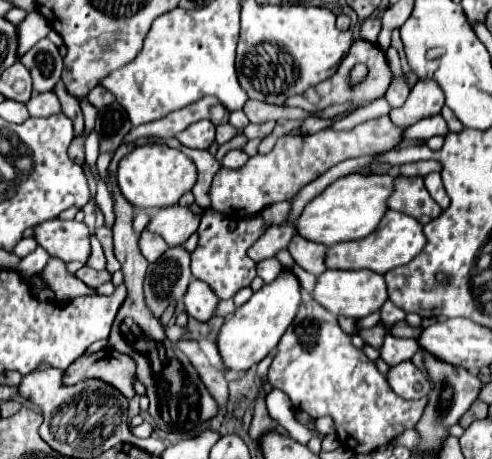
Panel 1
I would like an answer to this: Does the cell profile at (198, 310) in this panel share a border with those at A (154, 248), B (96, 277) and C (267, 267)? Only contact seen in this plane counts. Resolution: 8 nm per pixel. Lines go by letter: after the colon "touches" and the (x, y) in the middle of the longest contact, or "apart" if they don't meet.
A: apart
B: apart
C: apart

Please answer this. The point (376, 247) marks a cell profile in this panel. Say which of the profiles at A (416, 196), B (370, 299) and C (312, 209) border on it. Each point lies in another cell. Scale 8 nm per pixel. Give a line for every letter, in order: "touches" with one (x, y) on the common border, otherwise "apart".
A: touches (407, 214)
B: touches (356, 269)
C: touches (365, 236)

